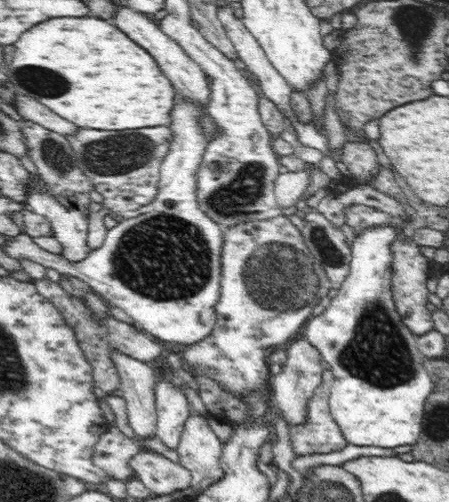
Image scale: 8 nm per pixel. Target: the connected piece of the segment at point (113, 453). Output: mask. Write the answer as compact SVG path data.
M109 426L108 432L101 435L95 445L93 465L104 470L108 478L127 482L135 474L129 460L142 450L132 438L123 435L115 426Z

